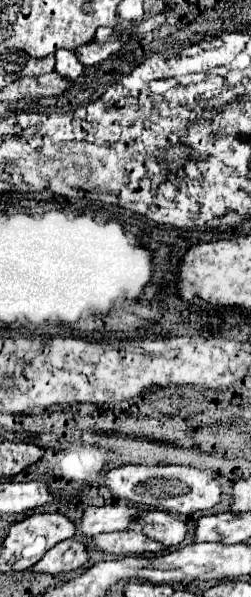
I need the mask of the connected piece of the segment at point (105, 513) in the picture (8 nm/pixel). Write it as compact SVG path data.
M108 504L108 506L88 506L82 514L82 522L78 524L78 532L86 538L92 538L102 532L114 532L114 530L126 530L130 528L130 522L140 516L142 512L134 506L126 504Z

